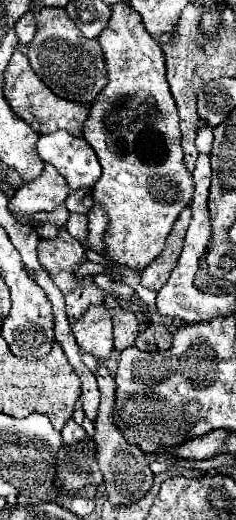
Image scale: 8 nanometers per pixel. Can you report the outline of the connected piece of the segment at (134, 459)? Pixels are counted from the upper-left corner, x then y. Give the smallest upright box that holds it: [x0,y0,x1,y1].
[95,360,153,504]

